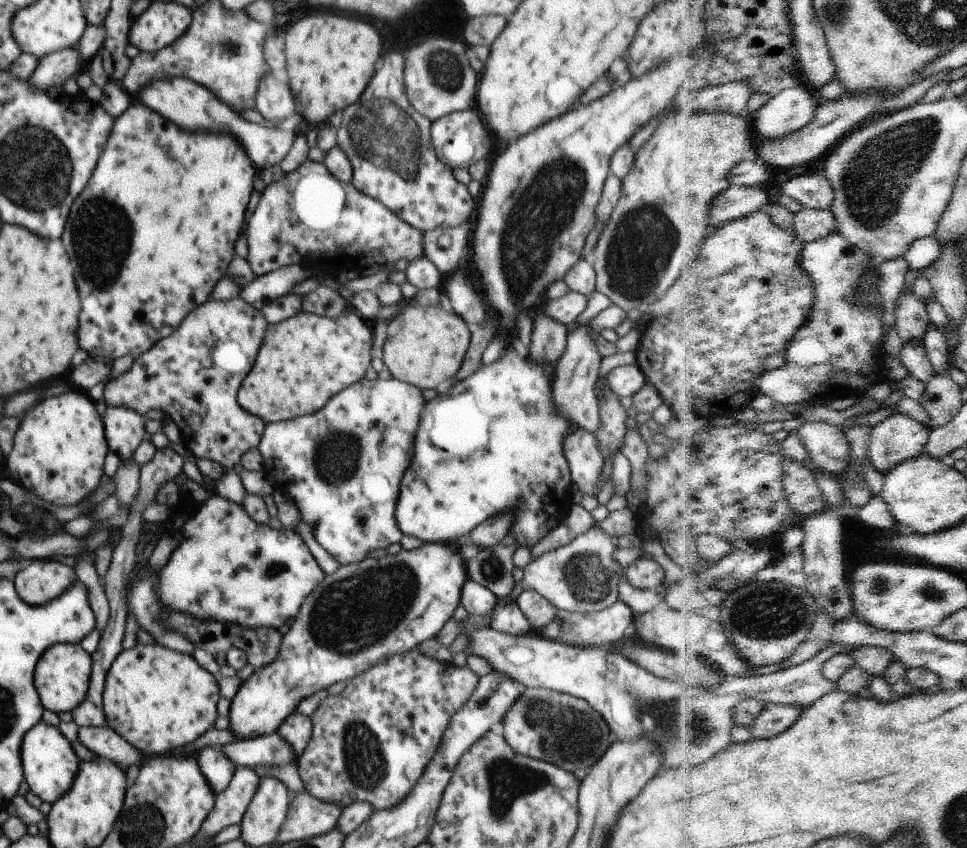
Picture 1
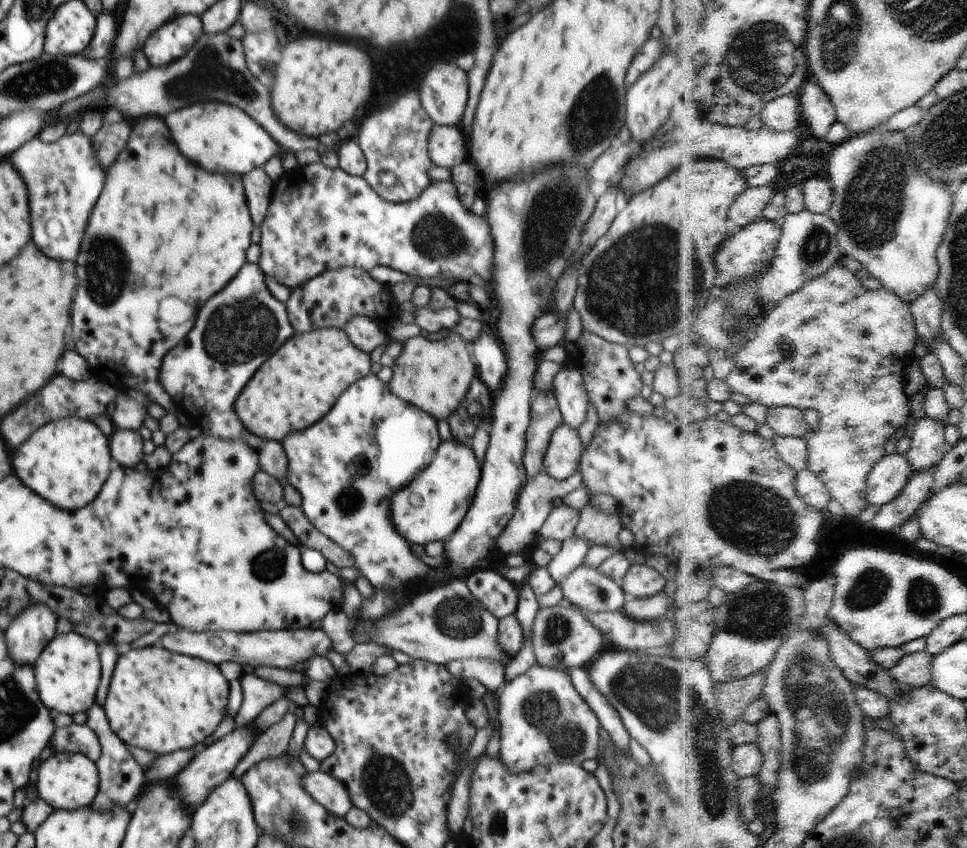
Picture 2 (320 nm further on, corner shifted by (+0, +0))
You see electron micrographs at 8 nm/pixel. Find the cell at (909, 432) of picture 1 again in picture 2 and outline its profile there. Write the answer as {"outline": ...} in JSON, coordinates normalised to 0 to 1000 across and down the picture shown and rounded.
{"outline":[[[925,534],[914,539],[901,557],[897,584],[901,596],[909,598],[927,590],[945,559],[938,538]]]}

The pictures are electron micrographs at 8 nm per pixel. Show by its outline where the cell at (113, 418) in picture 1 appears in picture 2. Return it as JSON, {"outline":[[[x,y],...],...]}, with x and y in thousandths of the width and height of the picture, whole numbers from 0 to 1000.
{"outline":[[[119,505],[114,517],[116,540],[125,551],[139,553],[148,542],[147,525],[149,519],[143,508]]]}

